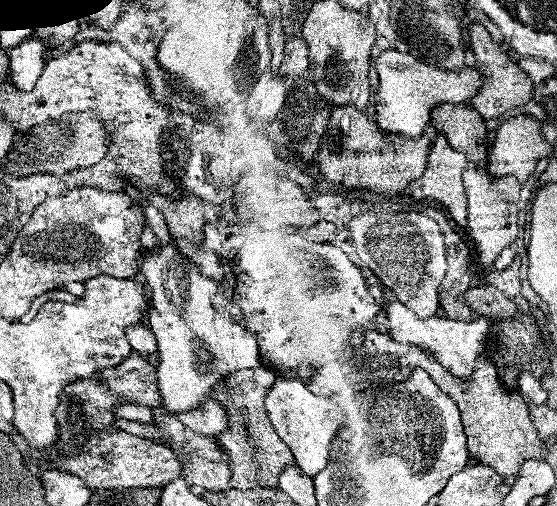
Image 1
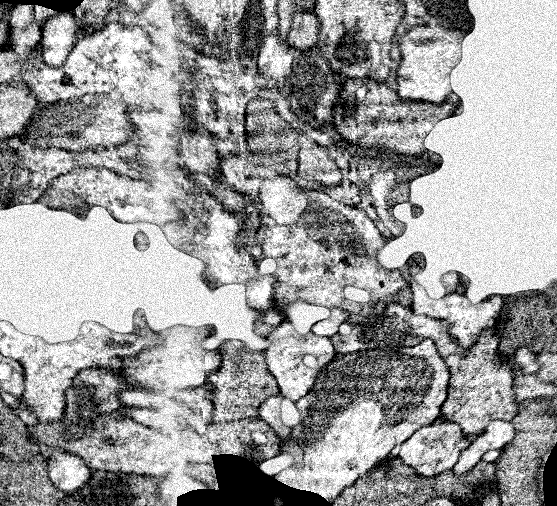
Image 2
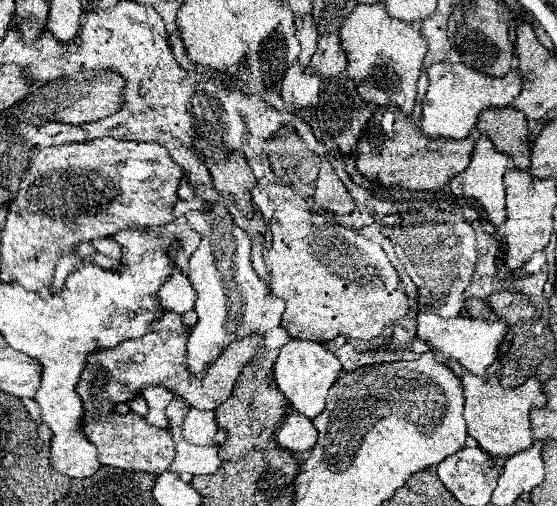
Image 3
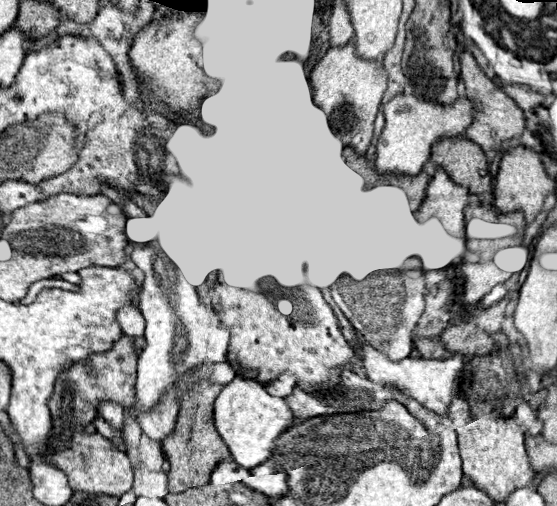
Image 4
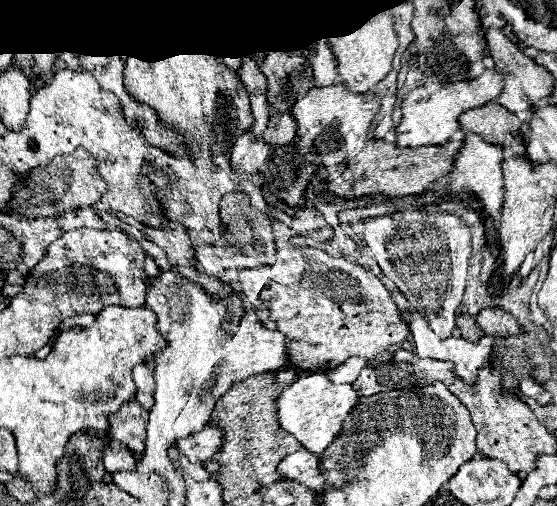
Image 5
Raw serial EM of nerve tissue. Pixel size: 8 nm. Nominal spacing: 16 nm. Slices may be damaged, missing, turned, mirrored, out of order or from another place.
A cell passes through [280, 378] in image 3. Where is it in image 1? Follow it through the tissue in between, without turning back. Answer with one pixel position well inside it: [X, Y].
[302, 423]

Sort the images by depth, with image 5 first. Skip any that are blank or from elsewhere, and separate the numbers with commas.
5, 2, 1, 4, 3

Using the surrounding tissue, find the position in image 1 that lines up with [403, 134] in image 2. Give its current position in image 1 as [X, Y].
[385, 170]

